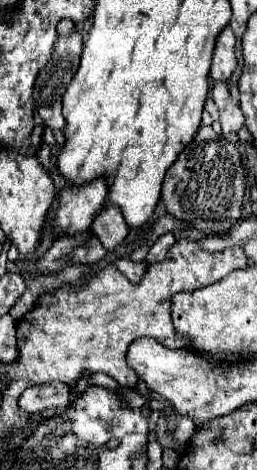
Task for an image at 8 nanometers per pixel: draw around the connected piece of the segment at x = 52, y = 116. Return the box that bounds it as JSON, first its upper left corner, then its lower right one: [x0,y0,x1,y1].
[33,27,83,129]

